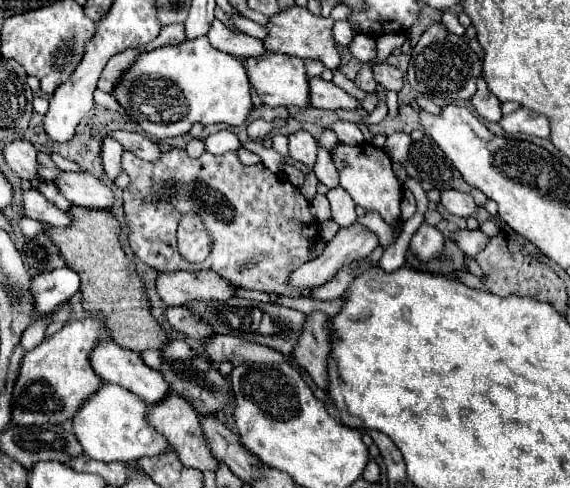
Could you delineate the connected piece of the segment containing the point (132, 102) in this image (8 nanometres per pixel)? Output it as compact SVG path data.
M207 36L141 54L113 94L141 130L155 138L187 134L195 122L241 126L253 112L243 60L211 46Z

